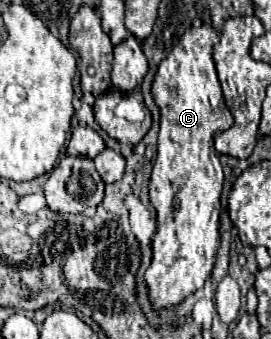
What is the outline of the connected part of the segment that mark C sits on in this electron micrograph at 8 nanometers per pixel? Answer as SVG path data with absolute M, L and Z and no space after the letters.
M212 23L190 27L160 61L152 83L152 97L160 109L158 153L150 177L150 201L156 209L158 231L152 243L152 263L146 283L154 309L178 305L210 277L220 243L218 215L224 173L214 149L214 137L234 125L218 83L212 45L216 39Z

